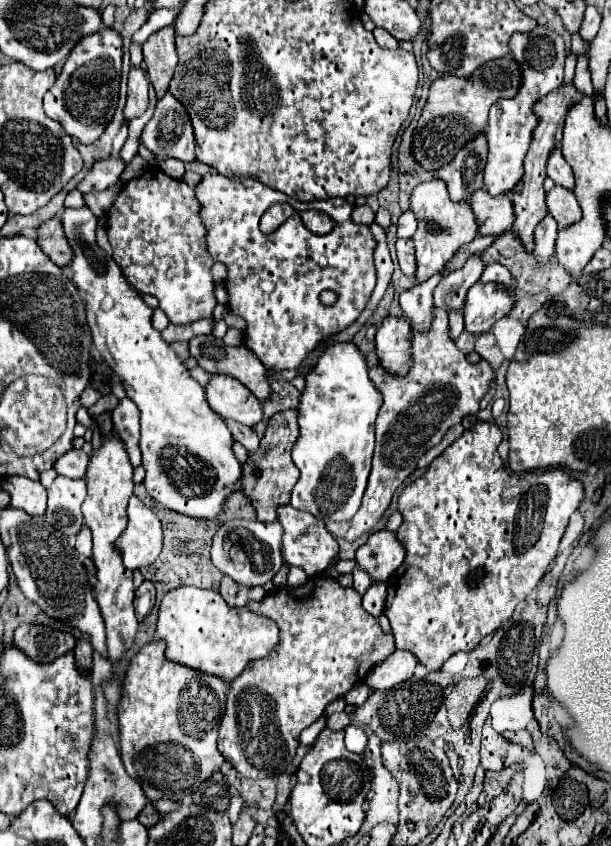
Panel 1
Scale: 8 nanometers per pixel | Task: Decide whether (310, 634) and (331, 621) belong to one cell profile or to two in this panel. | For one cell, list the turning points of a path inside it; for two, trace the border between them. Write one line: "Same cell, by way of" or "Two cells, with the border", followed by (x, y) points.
Same cell, by way of (313, 622), (321, 625)

